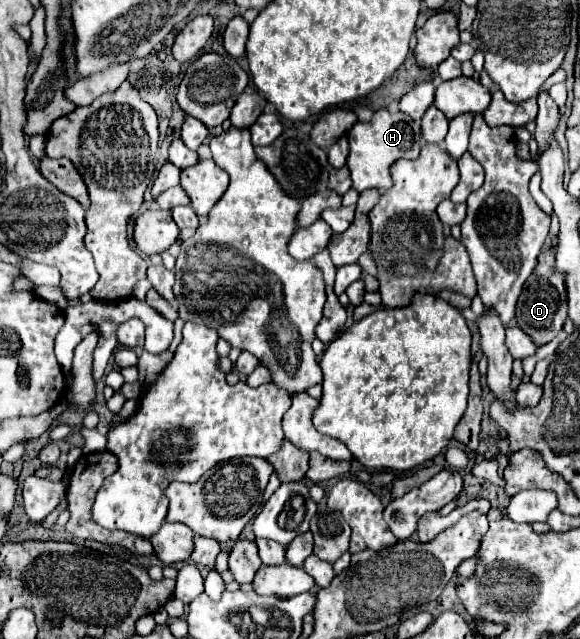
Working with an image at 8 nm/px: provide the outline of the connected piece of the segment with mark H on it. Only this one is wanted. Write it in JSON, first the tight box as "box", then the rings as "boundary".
{"box":[347,108,421,192],"boundary":[[[379,108],[369,122],[355,122],[355,126],[349,130],[349,156],[347,156],[347,168],[351,170],[353,188],[357,192],[363,192],[367,188],[379,188],[387,190],[391,188],[393,180],[389,174],[389,166],[399,158],[417,158],[421,148],[421,126],[413,118],[407,118],[407,114],[401,114],[401,110],[387,110]]]}

